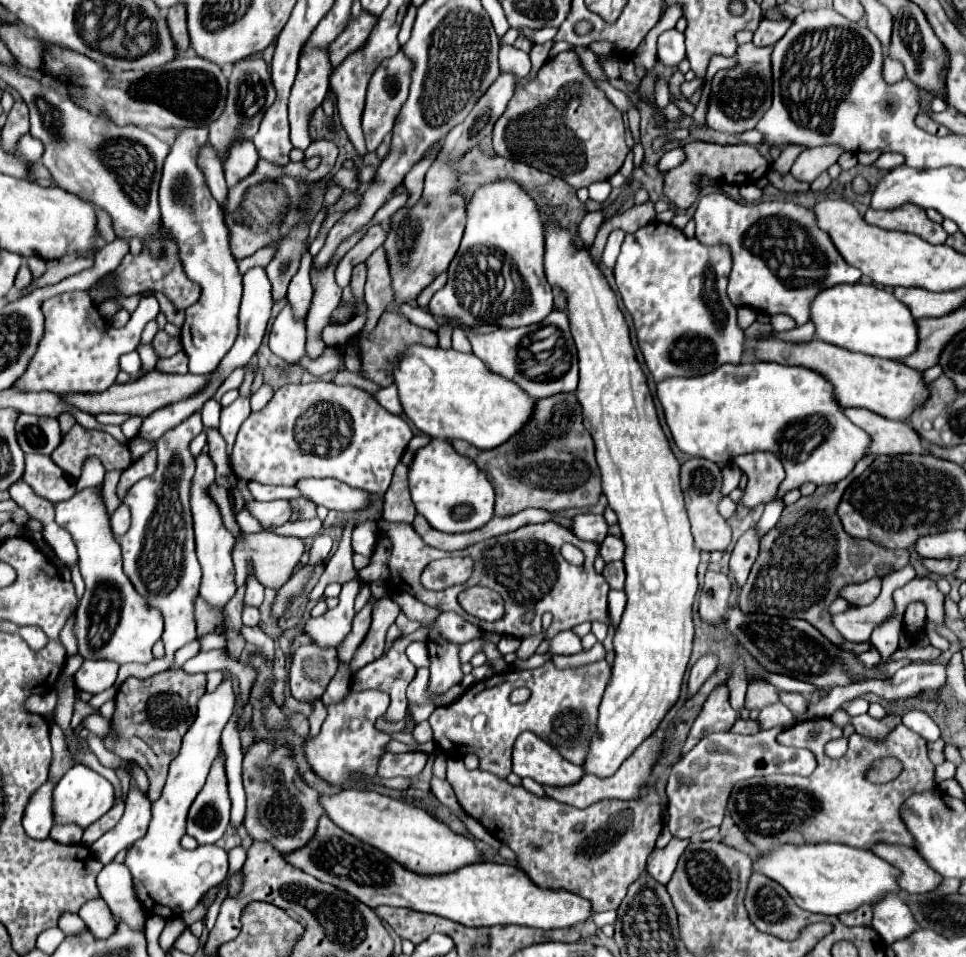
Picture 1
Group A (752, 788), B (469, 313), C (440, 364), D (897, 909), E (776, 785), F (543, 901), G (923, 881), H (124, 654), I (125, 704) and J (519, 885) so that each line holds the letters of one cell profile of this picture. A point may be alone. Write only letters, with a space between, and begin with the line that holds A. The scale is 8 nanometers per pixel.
A E
B
C
D
F J
G
H
I

